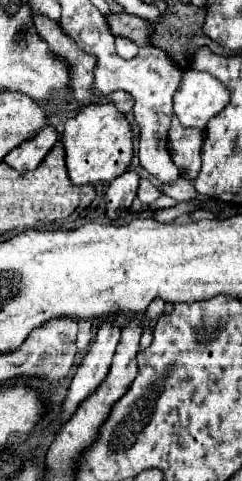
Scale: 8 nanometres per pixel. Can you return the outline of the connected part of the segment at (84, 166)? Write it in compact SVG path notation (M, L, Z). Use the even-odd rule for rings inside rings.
M90 104L80 108L72 118L66 120L62 132L62 144L66 152L66 168L70 180L80 184L110 182L124 174L134 156L132 130L124 114L118 112L114 104Z

